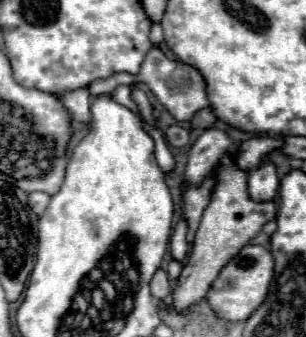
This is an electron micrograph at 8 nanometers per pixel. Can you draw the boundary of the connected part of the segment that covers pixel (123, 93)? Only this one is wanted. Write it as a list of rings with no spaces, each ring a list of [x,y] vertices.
[[[118,85],[110,95],[112,95],[112,99],[114,99],[116,103],[122,103],[122,105],[124,105],[124,107],[128,107],[132,113],[140,115],[138,105],[130,99],[130,87],[128,87],[128,85]]]

